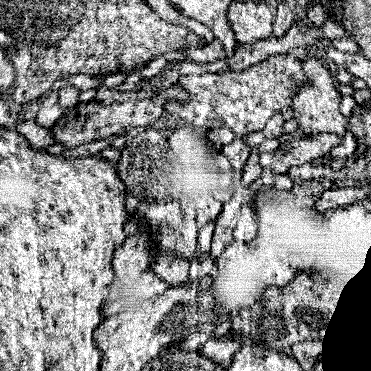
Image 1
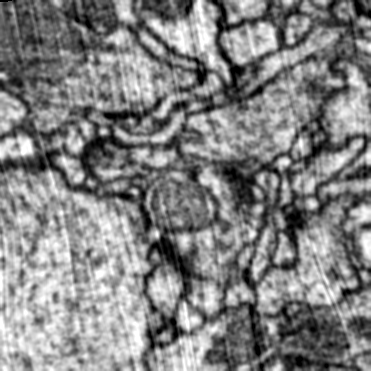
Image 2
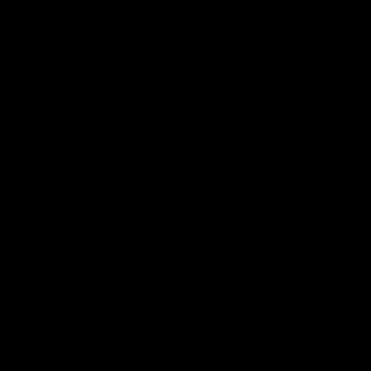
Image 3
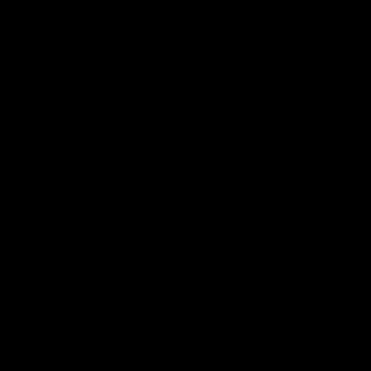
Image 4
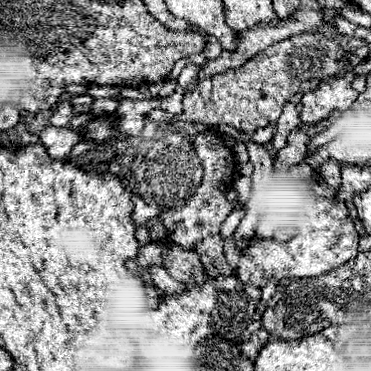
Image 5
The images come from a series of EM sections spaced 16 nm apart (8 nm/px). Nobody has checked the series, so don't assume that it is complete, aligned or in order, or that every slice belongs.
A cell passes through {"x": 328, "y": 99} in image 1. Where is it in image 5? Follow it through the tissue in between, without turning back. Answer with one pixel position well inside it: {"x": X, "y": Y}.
{"x": 333, "y": 95}

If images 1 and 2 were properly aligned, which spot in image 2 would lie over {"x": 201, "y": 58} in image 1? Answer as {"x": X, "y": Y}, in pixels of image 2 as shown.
{"x": 201, "y": 94}

